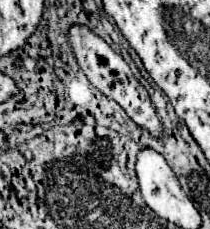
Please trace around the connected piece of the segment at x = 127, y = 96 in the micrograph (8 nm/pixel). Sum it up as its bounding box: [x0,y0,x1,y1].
[68,25,163,139]

